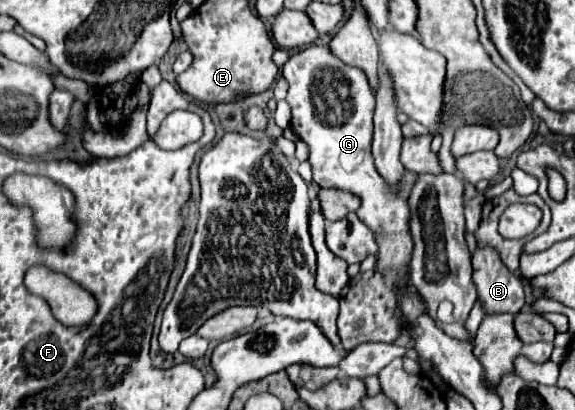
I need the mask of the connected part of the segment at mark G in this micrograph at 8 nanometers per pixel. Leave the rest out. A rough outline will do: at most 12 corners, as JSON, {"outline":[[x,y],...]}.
{"outline":[[327,46],[283,66],[291,128],[311,122],[313,182],[361,198],[377,268],[409,272],[405,170],[391,192],[371,158],[373,90]]}

